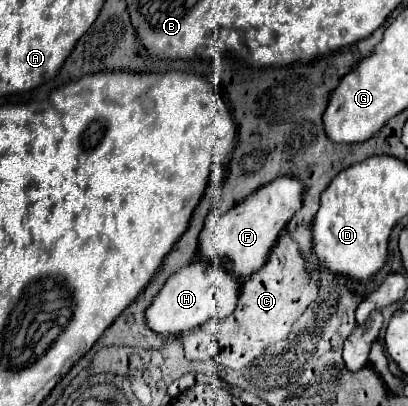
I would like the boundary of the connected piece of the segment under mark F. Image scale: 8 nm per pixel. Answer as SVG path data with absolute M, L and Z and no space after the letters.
M278 177L272 183L260 187L242 203L232 207L228 213L220 215L212 227L202 229L198 247L202 255L210 261L226 259L232 263L234 277L250 277L254 275L268 259L272 245L276 243L280 231L292 219L292 215L302 207L302 183L292 177Z

